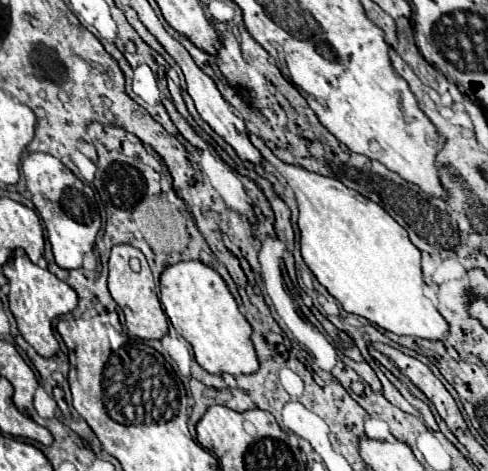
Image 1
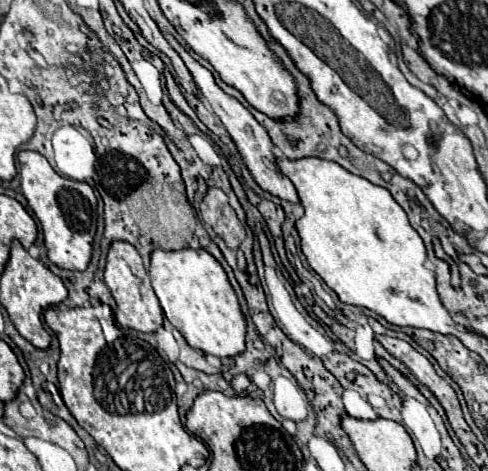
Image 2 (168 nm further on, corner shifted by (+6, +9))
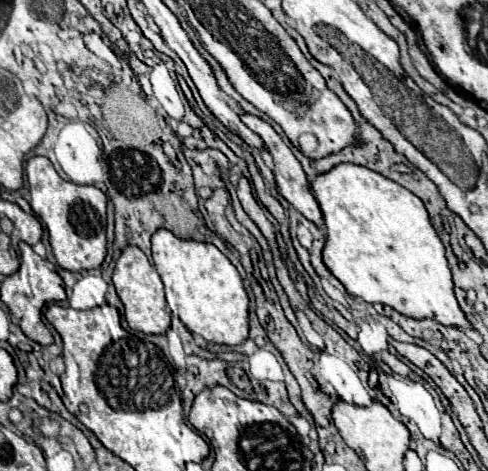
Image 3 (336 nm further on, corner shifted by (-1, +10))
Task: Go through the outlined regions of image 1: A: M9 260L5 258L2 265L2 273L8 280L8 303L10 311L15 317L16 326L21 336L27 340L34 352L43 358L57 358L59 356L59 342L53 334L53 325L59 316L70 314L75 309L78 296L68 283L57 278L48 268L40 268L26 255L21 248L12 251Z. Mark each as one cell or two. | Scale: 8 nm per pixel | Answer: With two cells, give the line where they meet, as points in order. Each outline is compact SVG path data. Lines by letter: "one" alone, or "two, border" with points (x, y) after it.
A: one

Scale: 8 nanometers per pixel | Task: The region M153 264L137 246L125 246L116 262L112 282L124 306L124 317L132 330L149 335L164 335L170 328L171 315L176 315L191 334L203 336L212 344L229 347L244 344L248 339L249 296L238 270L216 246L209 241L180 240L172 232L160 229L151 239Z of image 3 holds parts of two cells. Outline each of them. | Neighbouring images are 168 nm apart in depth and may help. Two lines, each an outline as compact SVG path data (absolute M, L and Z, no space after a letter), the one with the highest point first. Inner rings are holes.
M164 229L156 231L151 241L153 265L164 284L166 303L171 313L182 320L191 334L199 334L209 343L229 347L244 344L249 336L249 296L244 290L243 279L229 258L209 241L180 240Z
M125 246L116 262L112 282L124 306L124 317L132 330L149 335L164 335L170 328L171 311L166 303L165 288L156 267L137 246Z

